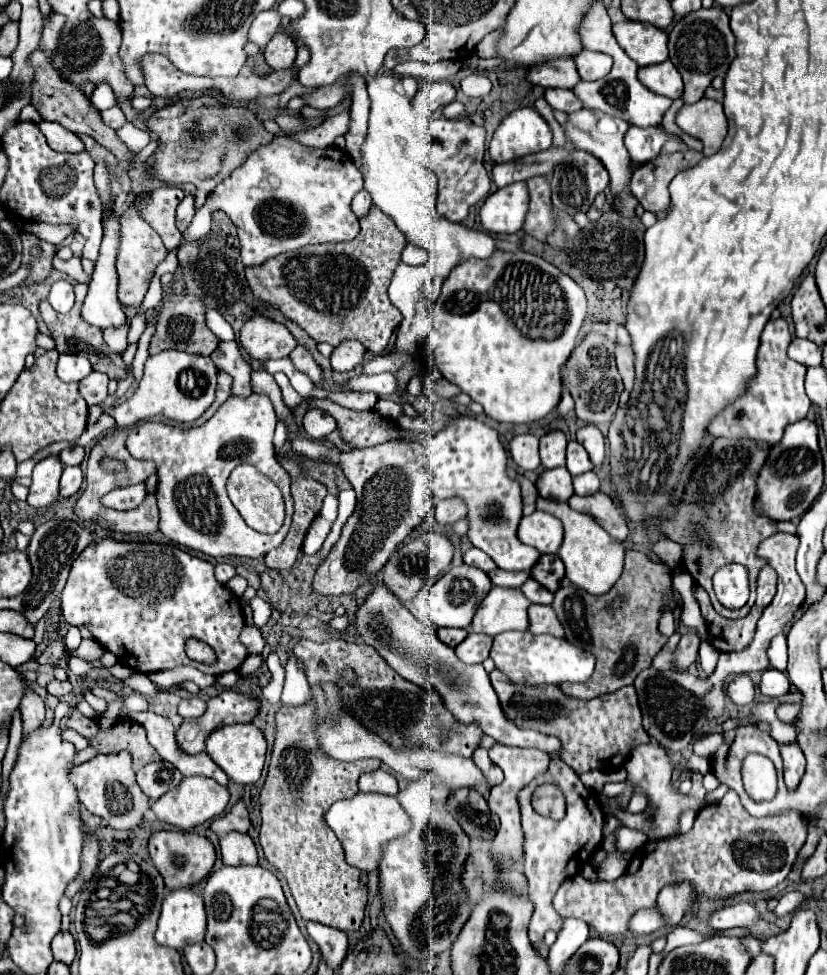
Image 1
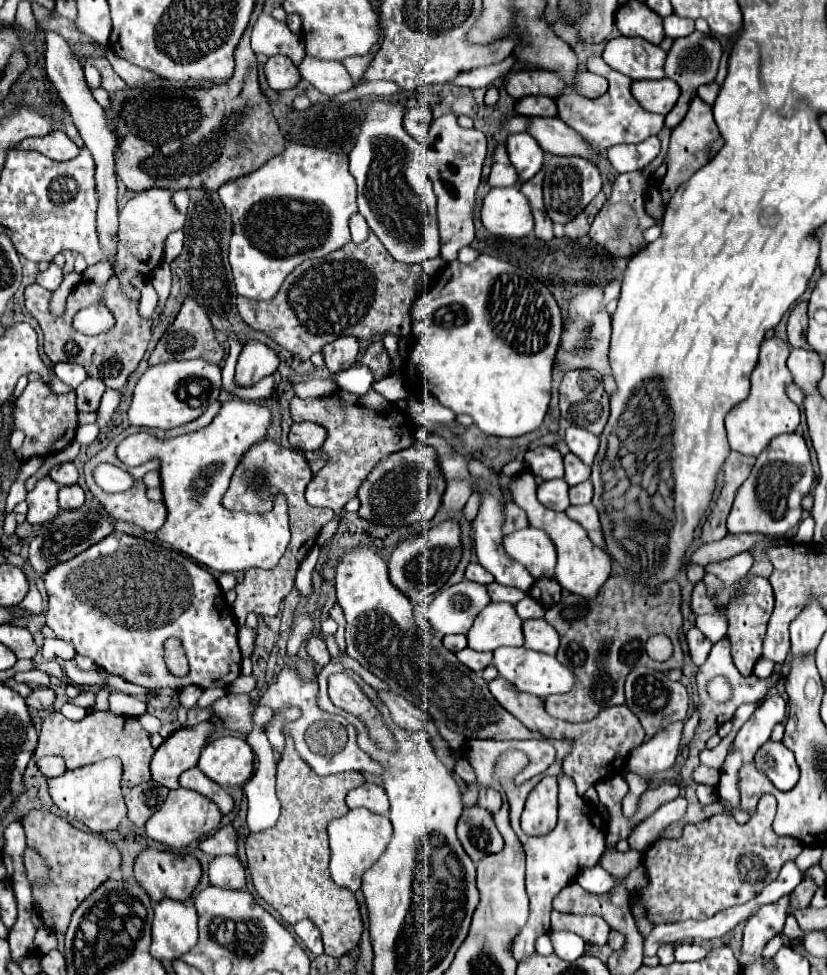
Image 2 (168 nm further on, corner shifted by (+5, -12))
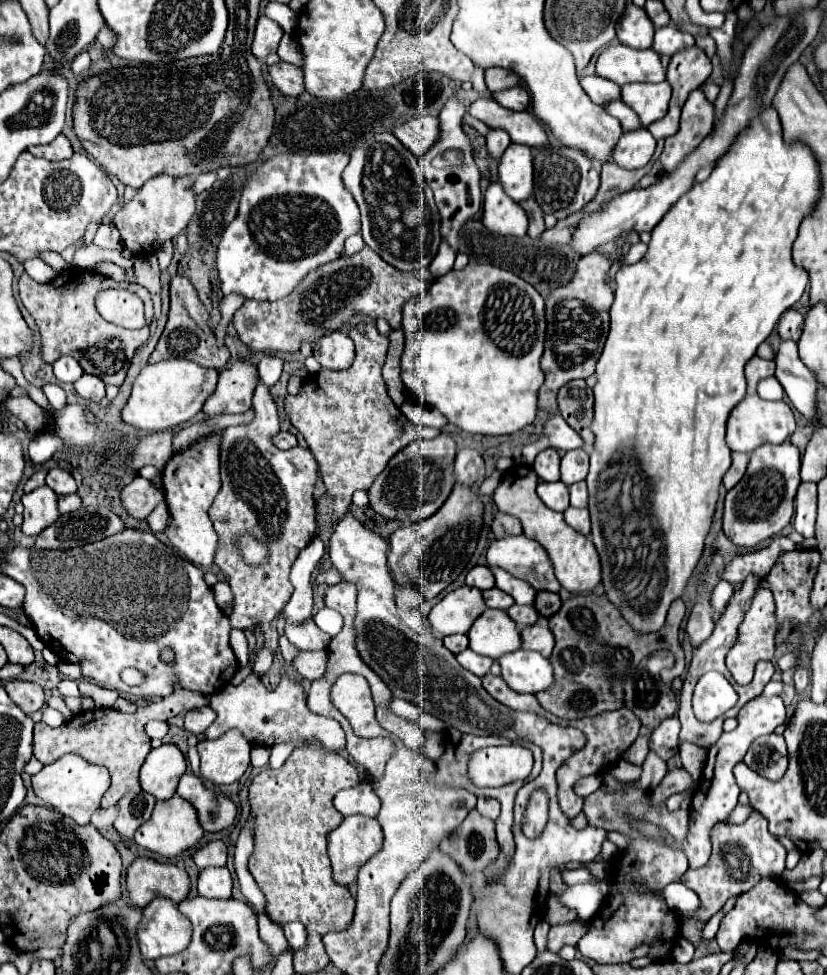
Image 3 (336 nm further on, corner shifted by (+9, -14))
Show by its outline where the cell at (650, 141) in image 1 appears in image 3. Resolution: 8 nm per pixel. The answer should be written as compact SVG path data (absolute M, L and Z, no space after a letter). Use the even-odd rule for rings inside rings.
M647 128L625 132L611 152L611 160L627 170L645 166L655 152L655 138Z

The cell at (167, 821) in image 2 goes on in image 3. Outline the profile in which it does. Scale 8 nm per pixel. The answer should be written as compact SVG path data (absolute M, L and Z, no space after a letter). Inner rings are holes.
M173 796L169 800L161 800L155 804L155 810L151 814L151 818L137 830L135 834L135 842L151 852L157 852L161 856L167 856L167 858L173 858L177 854L181 854L183 850L195 846L203 836L203 828L201 828L201 822L199 822L199 816L197 816L197 810L191 802L183 800L181 796Z

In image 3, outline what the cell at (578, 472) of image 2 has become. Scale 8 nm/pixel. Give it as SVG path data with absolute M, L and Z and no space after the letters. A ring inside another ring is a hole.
M585 450L567 452L561 458L561 482L567 486L585 480L587 470L589 470L589 456Z

